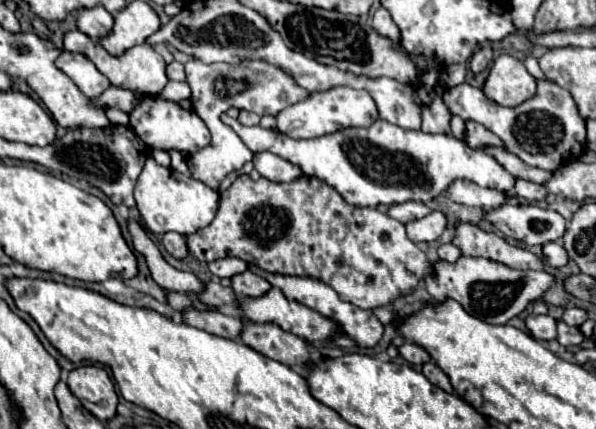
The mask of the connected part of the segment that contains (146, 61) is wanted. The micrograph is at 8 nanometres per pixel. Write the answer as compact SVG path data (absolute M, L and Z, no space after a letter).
M69 31L65 33L63 37L63 45L67 51L79 51L79 53L85 53L93 63L95 67L113 83L113 85L121 85L125 89L133 89L133 91L139 91L139 93L145 93L145 95L159 95L161 89L165 87L165 83L169 81L167 75L165 75L165 61L163 57L149 45L149 43L143 43L143 45L137 45L133 49L129 49L127 53L123 53L121 57L113 57L109 53L105 53L101 47L97 47L93 43L91 37L87 37L85 33L81 31Z

